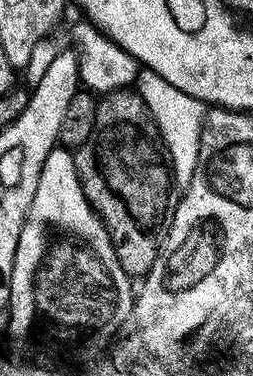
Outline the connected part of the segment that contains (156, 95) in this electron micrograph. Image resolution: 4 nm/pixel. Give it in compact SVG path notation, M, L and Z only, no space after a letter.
M146 68L139 71L137 92L141 96L141 100L145 100L149 112L161 132L163 143L167 145L174 173L180 179L190 179L191 175L195 173L195 165L199 162L205 113L204 103L200 102L198 98L181 92L181 88L173 88L173 84L169 84L169 80L165 80L165 76L157 76L157 72Z

